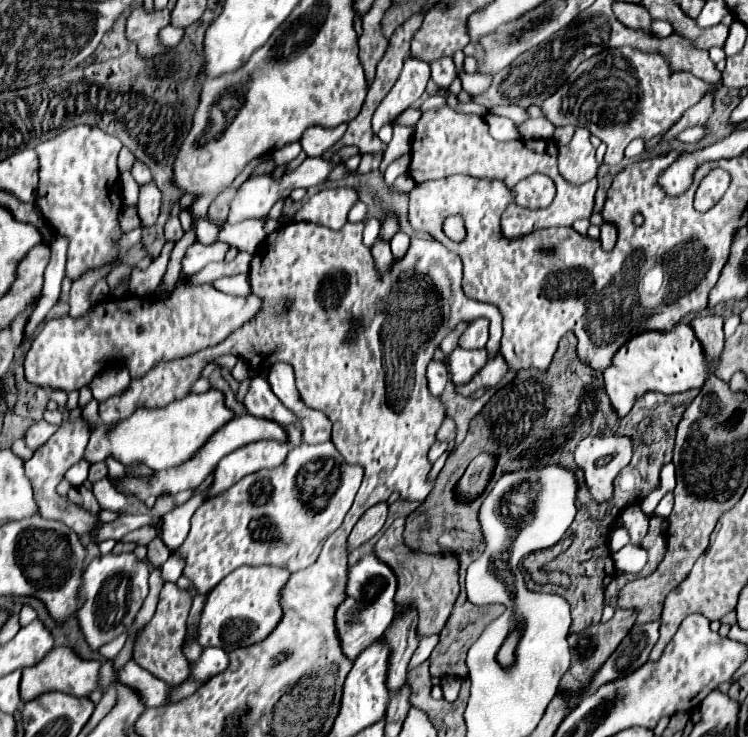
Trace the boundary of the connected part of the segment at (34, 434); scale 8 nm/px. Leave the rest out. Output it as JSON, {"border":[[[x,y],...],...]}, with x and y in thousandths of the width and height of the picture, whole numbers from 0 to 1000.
{"border":[[[51,571],[51,574],[45,574],[45,577],[37,582],[37,588],[35,588],[35,604],[37,604],[43,612],[48,612],[48,609],[56,607],[75,585],[78,585],[78,577],[67,577],[67,574],[61,574],[61,571]]]}

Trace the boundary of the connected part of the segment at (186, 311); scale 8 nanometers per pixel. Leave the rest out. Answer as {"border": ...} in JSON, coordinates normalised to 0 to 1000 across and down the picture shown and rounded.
{"border":[[[249,370],[241,373],[235,381],[227,403],[222,406],[209,406],[206,400],[201,403],[167,403],[158,417],[147,417],[147,403],[127,411],[123,419],[118,419],[107,430],[78,430],[67,433],[51,457],[43,463],[40,476],[35,479],[32,487],[32,501],[35,501],[35,514],[45,522],[53,525],[70,525],[70,528],[86,528],[86,531],[99,531],[110,528],[112,522],[120,520],[126,509],[131,509],[142,493],[163,493],[176,514],[187,514],[201,503],[203,498],[233,490],[249,482],[257,482],[267,474],[283,471],[294,463],[299,463],[310,449],[324,444],[324,438],[334,436],[348,419],[348,406],[342,400],[334,403],[313,403],[305,398],[291,395],[283,384],[270,384],[259,389],[254,384],[254,376]]]}

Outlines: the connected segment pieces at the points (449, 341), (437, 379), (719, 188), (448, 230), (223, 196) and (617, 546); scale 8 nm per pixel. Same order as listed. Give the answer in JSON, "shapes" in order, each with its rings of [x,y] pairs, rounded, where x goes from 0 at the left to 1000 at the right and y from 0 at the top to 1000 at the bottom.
{"shapes":[[[[624,437],[614,438],[588,465],[588,474],[595,482],[600,482],[611,469],[612,460],[626,442]]],[[[578,490],[572,503],[570,503],[570,512],[572,512],[572,525],[575,525],[575,533],[578,536],[591,536],[596,520],[599,520],[599,498],[594,490]]],[[[965,229],[949,232],[939,243],[939,248],[936,248],[933,259],[930,259],[928,275],[933,275],[933,284],[947,286],[955,275],[960,275],[960,270],[971,262],[973,248],[976,248],[976,237],[971,232],[965,232]]],[[[599,294],[599,297],[594,300],[594,316],[596,316],[602,324],[607,324],[607,327],[620,324],[618,294]]],[[[303,256],[298,259],[281,278],[277,299],[294,297],[301,299],[305,293],[306,278],[317,263],[317,256]]],[[[833,715],[828,719],[821,719],[813,730],[813,741],[817,750],[829,746],[842,735],[840,722]]]]}

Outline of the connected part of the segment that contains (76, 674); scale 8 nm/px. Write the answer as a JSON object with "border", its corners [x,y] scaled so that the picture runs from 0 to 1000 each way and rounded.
{"border":[[[72,878],[53,900],[35,905],[29,910],[29,924],[27,924],[27,948],[29,954],[43,951],[45,946],[64,940],[64,938],[83,938],[99,946],[115,946],[123,938],[128,938],[131,929],[131,919],[134,919],[134,897],[131,894],[110,894],[104,891],[94,878]]]}

